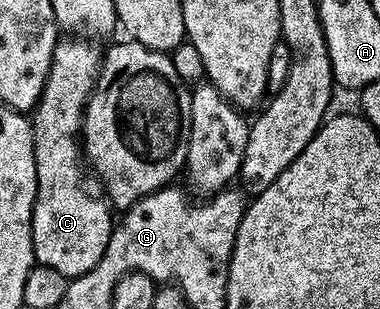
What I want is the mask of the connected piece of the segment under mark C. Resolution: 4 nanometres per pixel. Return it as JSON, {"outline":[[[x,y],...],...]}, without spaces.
{"outline":[[[60,39],[56,42],[46,87],[30,120],[36,160],[36,202],[32,208],[32,242],[36,260],[46,267],[54,267],[54,271],[62,271],[62,275],[71,279],[86,275],[86,271],[90,271],[90,267],[94,267],[98,259],[102,259],[106,251],[106,243],[110,243],[110,235],[114,228],[114,213],[103,196],[95,197],[88,190],[88,181],[84,178],[85,166],[82,164],[84,108],[88,105],[88,96],[96,88],[96,76],[100,74],[102,53],[99,48],[96,50],[92,46],[95,44],[85,43],[80,39],[68,40],[72,41]]]}

